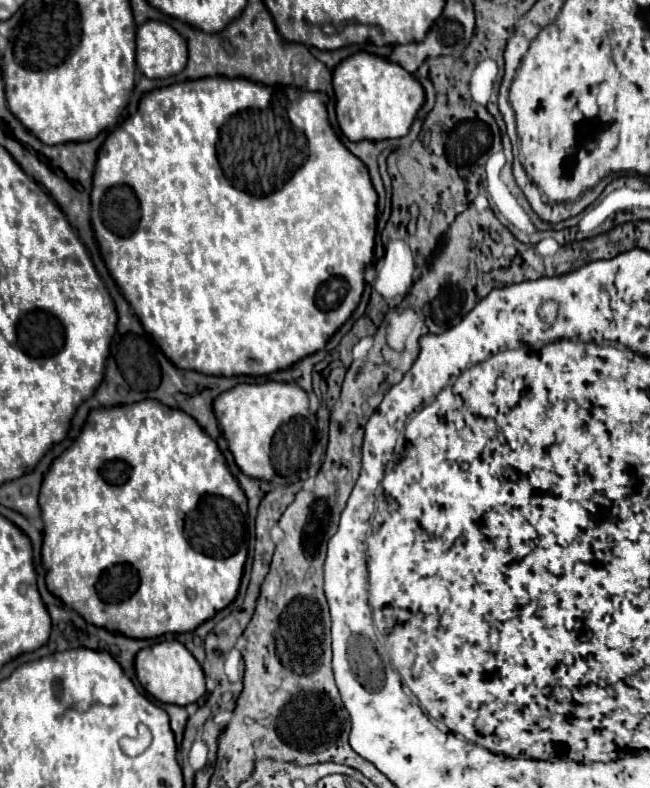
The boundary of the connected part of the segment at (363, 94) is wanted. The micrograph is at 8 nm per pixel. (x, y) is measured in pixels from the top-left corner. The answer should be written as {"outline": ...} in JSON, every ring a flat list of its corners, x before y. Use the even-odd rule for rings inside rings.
{"outline":[[358,52,334,68,334,94,340,130,352,142,406,136,424,102,424,90,410,72,368,52]]}

